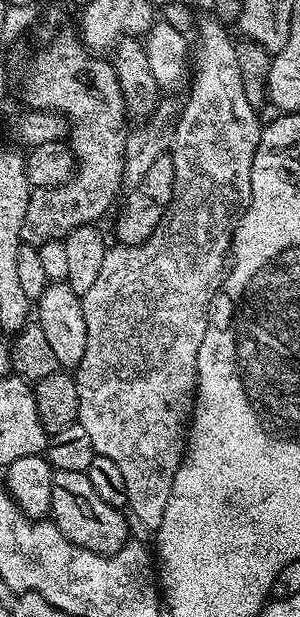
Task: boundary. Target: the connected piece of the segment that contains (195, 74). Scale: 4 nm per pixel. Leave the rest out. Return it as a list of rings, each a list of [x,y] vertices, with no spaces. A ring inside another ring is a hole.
[[[203,16],[196,22],[195,36],[197,35],[197,41],[195,37],[195,60],[192,62],[191,69],[191,82],[193,86],[189,89],[189,102],[185,105],[185,110],[181,113],[181,118],[176,118],[175,128],[171,133],[171,156],[175,163],[175,183],[173,184],[173,198],[171,203],[167,207],[167,211],[163,215],[163,219],[159,219],[159,227],[155,227],[155,231],[151,235],[151,239],[147,239],[143,243],[138,245],[122,245],[120,243],[114,244],[113,246],[106,248],[105,258],[103,259],[103,268],[99,271],[99,279],[95,279],[95,284],[87,290],[86,293],[80,294],[81,306],[83,307],[83,323],[87,323],[87,351],[83,351],[83,359],[77,364],[75,370],[75,376],[77,379],[77,386],[79,387],[79,415],[77,416],[78,422],[85,430],[87,435],[91,435],[91,443],[93,444],[93,452],[98,457],[106,457],[111,459],[111,463],[115,463],[119,466],[119,471],[123,474],[123,480],[127,482],[127,499],[129,504],[127,506],[128,512],[134,513],[137,516],[137,521],[142,525],[143,528],[149,529],[149,531],[156,531],[157,528],[163,523],[163,511],[167,511],[167,499],[171,499],[171,483],[175,483],[175,471],[179,471],[181,466],[181,458],[185,456],[185,446],[187,444],[187,434],[189,432],[189,426],[191,424],[191,418],[193,416],[193,406],[195,404],[195,394],[197,391],[197,360],[199,359],[199,346],[203,344],[203,335],[207,335],[207,327],[209,326],[209,311],[213,308],[213,300],[216,299],[218,291],[221,290],[221,282],[224,281],[227,272],[227,258],[230,256],[233,247],[233,233],[237,229],[238,220],[243,210],[248,206],[249,200],[251,199],[251,163],[255,159],[255,151],[259,147],[261,142],[261,131],[263,128],[263,121],[257,118],[258,110],[251,103],[247,103],[247,95],[243,95],[243,79],[239,79],[239,59],[235,55],[235,41],[234,38],[229,38],[229,33],[216,21],[213,17]]]

